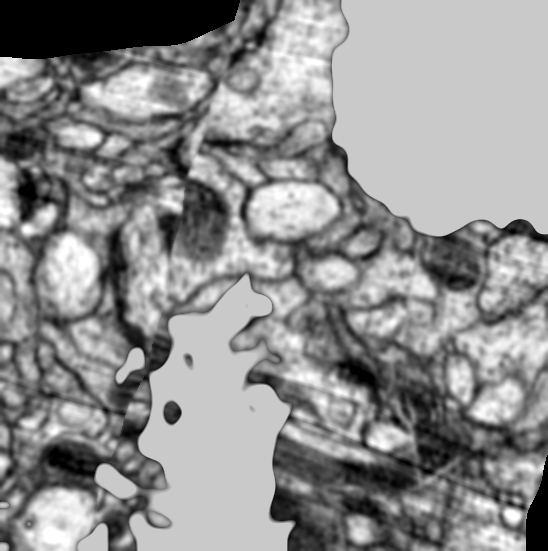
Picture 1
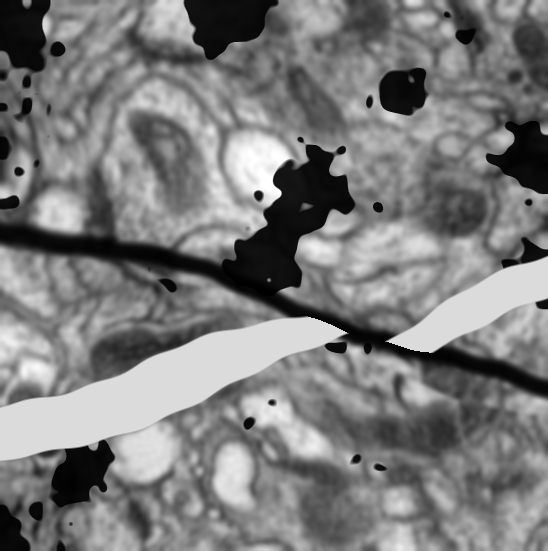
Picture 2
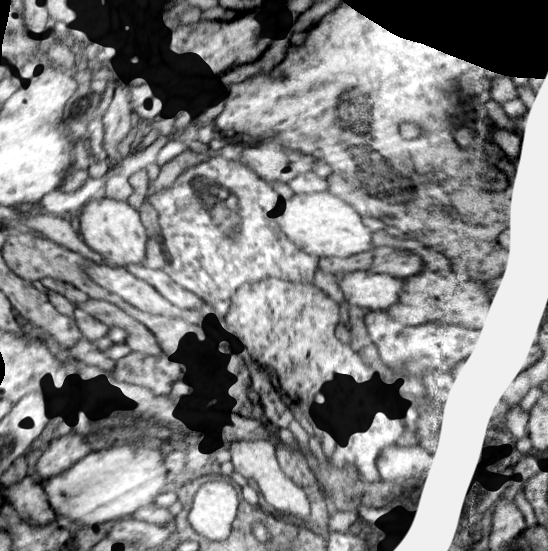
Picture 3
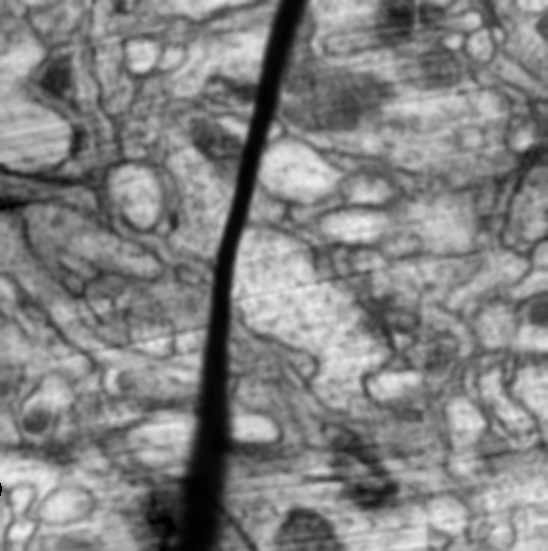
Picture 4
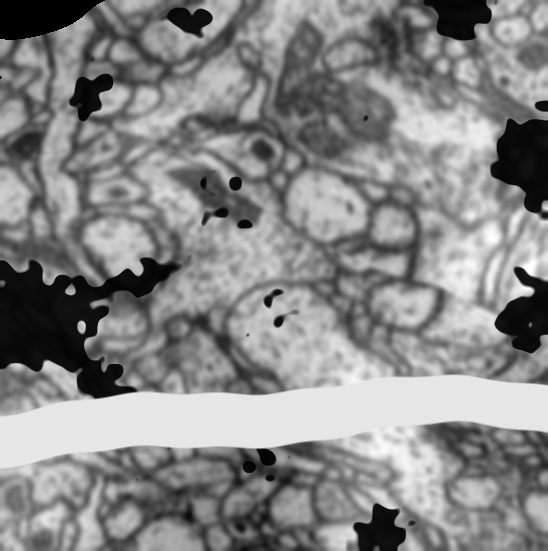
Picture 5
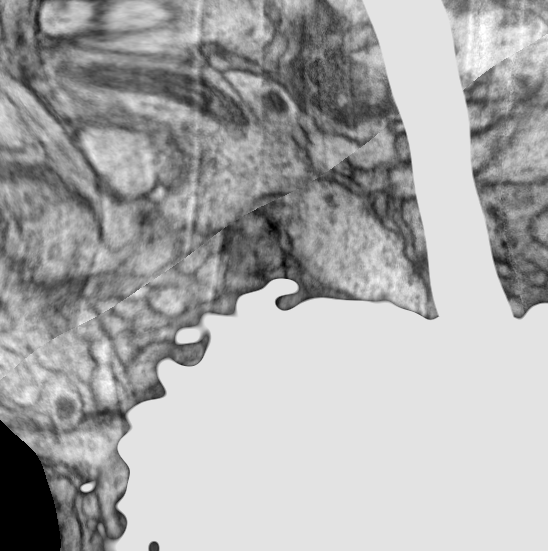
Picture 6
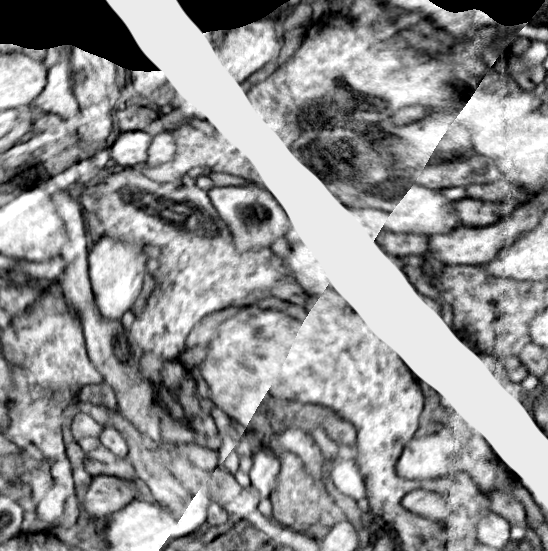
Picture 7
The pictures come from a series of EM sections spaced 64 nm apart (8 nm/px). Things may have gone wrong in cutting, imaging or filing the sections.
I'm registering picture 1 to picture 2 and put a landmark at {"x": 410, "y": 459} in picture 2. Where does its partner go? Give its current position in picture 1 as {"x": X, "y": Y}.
{"x": 371, "y": 495}

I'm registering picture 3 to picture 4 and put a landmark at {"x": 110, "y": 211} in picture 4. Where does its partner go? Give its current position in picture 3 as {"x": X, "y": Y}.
{"x": 89, "y": 243}

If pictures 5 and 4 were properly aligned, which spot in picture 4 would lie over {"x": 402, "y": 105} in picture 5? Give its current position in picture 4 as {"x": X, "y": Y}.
{"x": 404, "y": 84}

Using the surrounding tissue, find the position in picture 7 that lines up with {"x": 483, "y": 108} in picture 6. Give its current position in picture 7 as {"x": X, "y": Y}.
{"x": 481, "y": 207}

